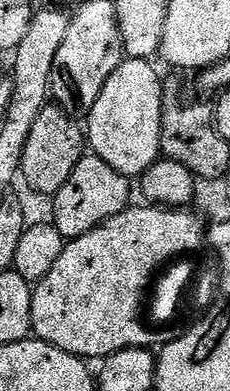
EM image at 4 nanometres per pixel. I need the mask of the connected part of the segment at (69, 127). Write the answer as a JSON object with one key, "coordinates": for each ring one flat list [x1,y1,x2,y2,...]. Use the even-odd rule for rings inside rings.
{"coordinates":[[47,105,40,117,36,117,36,125,32,125,32,133,28,133,28,145,24,145,24,161,20,172,21,178,26,178,32,190,53,197,60,189,64,189,64,181,72,177,72,169,76,169,88,147,83,128,74,123,77,122,56,105]]}

